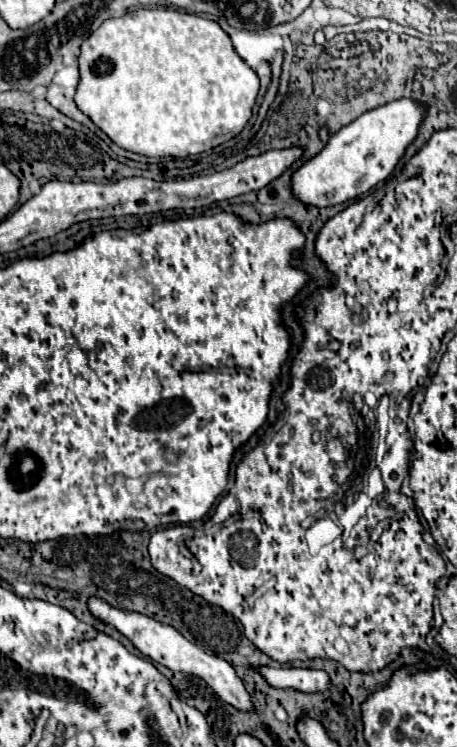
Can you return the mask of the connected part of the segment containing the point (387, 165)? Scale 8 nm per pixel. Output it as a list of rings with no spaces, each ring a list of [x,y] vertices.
[[[399,98],[361,114],[355,122],[343,126],[315,158],[305,162],[293,174],[293,196],[305,204],[325,208],[367,194],[395,170],[409,144],[417,138],[425,114],[427,108],[411,98]]]

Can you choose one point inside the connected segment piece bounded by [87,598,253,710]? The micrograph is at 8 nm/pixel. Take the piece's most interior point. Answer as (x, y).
(163, 644)

